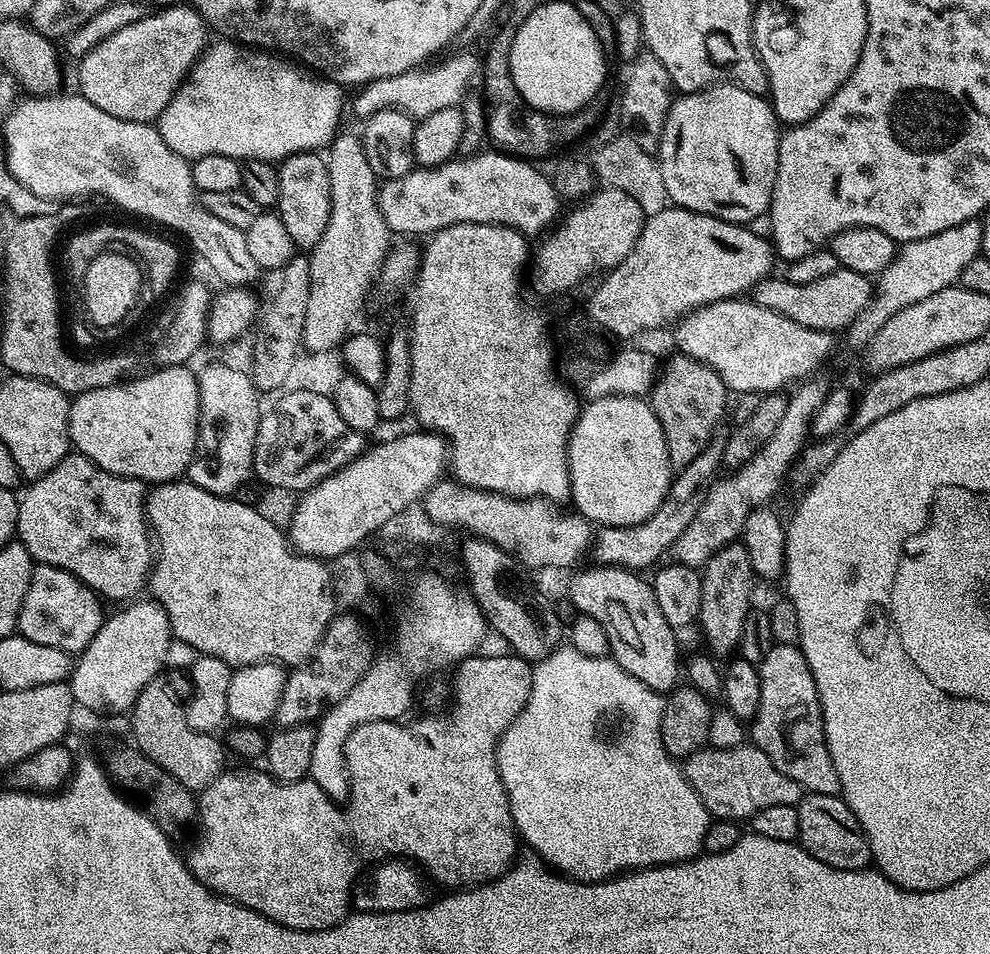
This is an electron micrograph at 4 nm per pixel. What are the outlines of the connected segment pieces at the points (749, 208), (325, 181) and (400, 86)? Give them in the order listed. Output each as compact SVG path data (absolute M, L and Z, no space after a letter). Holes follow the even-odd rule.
M711 84L709 88L702 88L699 92L685 92L677 95L668 111L658 145L658 163L669 201L675 207L688 208L692 212L701 212L731 224L751 225L754 218L767 213L768 205L772 203L772 187L776 181L776 171L778 170L778 146L781 135L782 128L777 121L776 112L772 109L771 103L764 96L750 94L750 90L742 90L736 84Z
M319 151L299 152L279 161L278 202L275 211L286 225L286 231L300 250L311 250L326 234L326 224L330 222L330 174L327 159Z
M460 50L457 56L449 60L441 59L439 62L429 63L427 66L413 68L411 72L394 74L390 78L378 78L369 84L363 85L356 97L351 97L350 112L357 116L360 122L369 120L378 110L383 108L397 108L402 110L413 121L419 122L438 110L460 108L464 97L473 87L472 79L478 76L478 60L471 56L471 51ZM444 60L444 61L443 61ZM440 63L441 64L436 64ZM429 67L429 68L428 68Z

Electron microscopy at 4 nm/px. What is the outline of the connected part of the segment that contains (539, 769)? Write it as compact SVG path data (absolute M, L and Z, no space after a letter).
M560 646L539 661L532 669L532 689L530 698L523 710L516 715L514 722L500 736L496 745L496 765L502 778L502 786L508 795L508 805L512 823L519 839L529 844L531 851L557 873L563 874L581 884L594 884L607 880L625 870L651 868L658 864L680 864L684 860L695 860L704 852L704 839L710 823L710 814L706 806L696 797L696 791L684 779L681 765L669 756L660 737L660 723L664 717L665 697L650 690L643 682L638 682L634 674L626 674L616 661L602 658L586 658L578 654L571 646Z

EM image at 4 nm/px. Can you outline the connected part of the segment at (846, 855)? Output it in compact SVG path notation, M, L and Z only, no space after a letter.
M810 792L801 795L798 810L798 841L818 862L826 866L834 866L838 870L858 872L872 864L870 842L850 806L840 796Z

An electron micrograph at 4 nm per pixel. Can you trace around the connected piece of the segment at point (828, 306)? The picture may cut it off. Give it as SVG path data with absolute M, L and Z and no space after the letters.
M839 268L834 274L826 274L826 278L818 278L818 282L790 282L787 278L769 278L760 281L754 289L757 304L774 310L774 314L782 314L782 318L790 318L798 322L798 326L806 326L810 330L822 330L833 334L847 329L864 307L872 301L874 284L871 279L854 270Z

